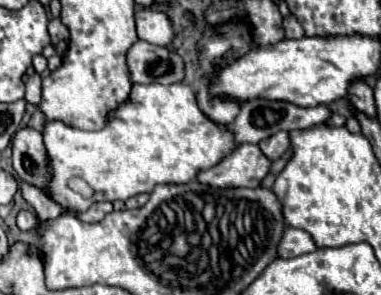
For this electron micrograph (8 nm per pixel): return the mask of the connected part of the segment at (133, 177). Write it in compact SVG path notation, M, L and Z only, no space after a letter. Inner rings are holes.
M133 84L129 100L123 102L123 106L111 110L107 114L107 124L97 132L77 130L71 128L59 120L47 120L43 128L43 144L47 150L47 170L49 170L49 184L43 190L45 196L49 196L53 202L57 202L67 212L85 212L93 202L101 200L127 200L131 196L137 196L141 192L151 192L153 186L165 184L165 182L191 182L197 178L199 170L211 168L229 150L233 150L233 134L229 128L217 126L215 122L209 122L205 114L201 114L197 106L197 98L191 86L187 84ZM71 178L81 178L89 190L91 196L81 196L75 190L67 186Z

